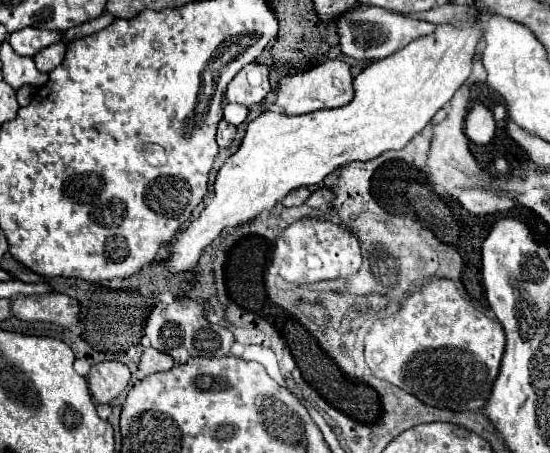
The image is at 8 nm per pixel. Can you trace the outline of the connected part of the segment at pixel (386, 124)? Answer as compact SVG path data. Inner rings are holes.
M437 25L437 31L433 35L425 35L421 39L415 39L401 51L369 63L355 79L353 79L353 91L355 97L351 103L339 109L321 109L317 113L305 113L299 117L287 117L281 113L267 111L253 119L247 125L245 139L235 155L231 155L223 167L217 171L215 185L213 185L213 197L209 199L207 207L191 219L191 223L177 231L175 239L165 243L167 247L167 259L163 261L163 267L171 273L185 273L195 271L199 265L199 259L203 251L221 235L223 229L237 227L241 223L247 223L255 217L259 217L265 211L273 211L281 199L299 189L309 185L319 185L331 171L351 163L351 161L367 161L373 159L389 149L401 149L405 147L417 133L421 133L427 123L433 119L433 115L451 101L455 91L469 79L473 55L477 41L481 39L481 27L479 25Z

